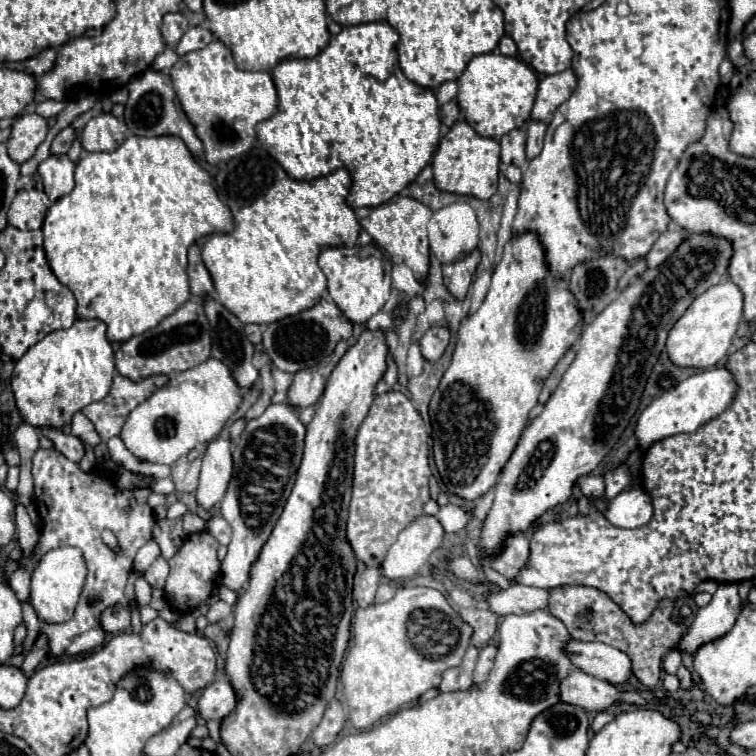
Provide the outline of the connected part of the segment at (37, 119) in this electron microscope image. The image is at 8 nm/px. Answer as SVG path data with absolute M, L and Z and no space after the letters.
M37 113L21 115L13 127L11 137L7 141L9 157L17 163L25 163L33 157L35 149L45 141L47 135L47 121Z

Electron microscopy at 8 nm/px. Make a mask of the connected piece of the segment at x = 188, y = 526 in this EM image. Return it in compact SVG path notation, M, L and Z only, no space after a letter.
M185 513L183 515L183 531L189 535L189 533L197 533L197 531L203 531L205 529L205 521L199 517L199 515L193 515L193 513Z

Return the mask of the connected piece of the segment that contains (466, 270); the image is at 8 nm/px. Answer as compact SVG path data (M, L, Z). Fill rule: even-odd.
M475 249L473 253L469 253L467 257L463 257L461 261L455 261L455 263L449 263L449 265L443 265L443 283L445 287L449 289L449 293L457 299L457 301L463 301L465 295L467 295L467 289L473 281L473 275L475 275L475 269L479 265L479 251Z

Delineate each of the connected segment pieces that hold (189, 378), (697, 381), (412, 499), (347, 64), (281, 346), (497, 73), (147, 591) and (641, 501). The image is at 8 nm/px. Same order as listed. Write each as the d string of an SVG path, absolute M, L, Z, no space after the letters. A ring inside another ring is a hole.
M207 359L193 369L171 375L167 385L139 403L129 413L119 437L139 461L171 465L195 449L197 443L209 443L215 439L233 417L239 403L241 389L233 381L231 371L221 361Z
M709 369L691 375L689 379L681 381L673 389L665 391L661 397L653 399L639 415L637 427L635 427L635 437L641 449L651 447L653 443L669 437L669 435L679 435L679 433L693 433L697 427L705 425L709 419L715 419L729 407L733 401L733 395L737 391L737 383L733 375L727 369Z
M396 383L392 390L375 395L375 401L365 421L359 425L355 437L353 499L349 505L347 539L355 551L357 561L365 563L367 567L379 567L383 563L385 551L389 551L389 547L397 541L397 535L413 519L423 515L423 505L431 499L431 469L427 447L427 433L432 429L429 403L423 413L421 405L413 401L407 385Z
M373 21L343 27L329 45L311 59L287 59L273 69L273 81L279 95L279 113L257 123L257 139L269 155L293 179L311 181L329 175L335 169L347 169L352 185L346 198L353 209L379 207L405 189L433 159L439 133L439 103L431 89L409 81L397 61L399 35L389 23Z
M323 297L315 307L267 325L267 329L263 331L263 345L277 369L297 373L305 367L313 367L317 361L331 355L339 341L351 339L351 331L353 323L345 319L341 309L331 299Z
M497 51L473 57L461 77L457 79L457 103L465 121L481 135L489 139L499 139L511 129L521 127L533 109L539 77L535 71L517 57L505 57Z
M137 577L137 581L135 581L135 597L141 607L149 605L149 601L151 601L151 587L143 577Z
M625 489L607 503L603 515L615 527L637 529L651 521L653 505L643 489Z

